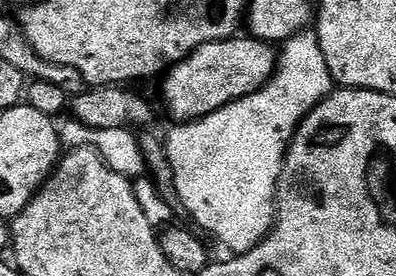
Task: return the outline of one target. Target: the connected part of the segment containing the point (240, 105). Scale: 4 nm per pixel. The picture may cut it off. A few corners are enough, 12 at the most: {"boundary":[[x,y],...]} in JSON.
{"boundary":[[312,29],[181,130],[180,205],[234,255],[268,236],[302,120],[335,89]]}

